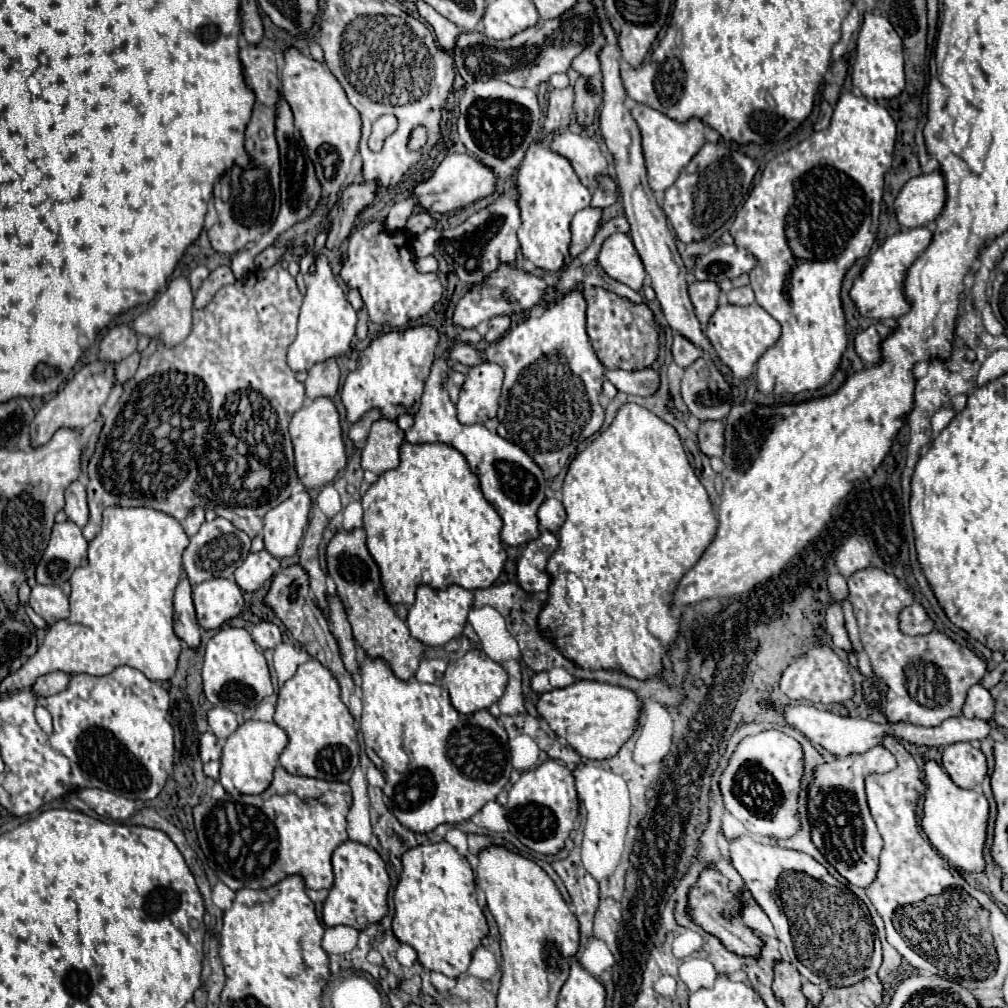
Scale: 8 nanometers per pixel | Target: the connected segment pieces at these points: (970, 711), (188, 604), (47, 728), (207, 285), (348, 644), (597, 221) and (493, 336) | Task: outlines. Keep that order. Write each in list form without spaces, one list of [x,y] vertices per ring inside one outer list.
[[[980,684],[972,686],[966,694],[966,702],[962,706],[962,716],[966,718],[982,718],[982,720],[992,720],[994,714],[994,700],[986,688]]]
[[[186,576],[180,578],[174,594],[174,632],[188,646],[196,648],[200,644],[200,626],[196,622],[196,612],[192,604],[192,584]]]
[[[38,706],[35,709],[35,717],[39,726],[46,732],[51,733],[53,730],[52,717],[43,707]]]
[[[218,266],[216,270],[210,272],[210,276],[202,282],[202,286],[198,288],[198,292],[194,294],[194,306],[196,308],[204,308],[212,296],[226,284],[234,284],[234,274],[230,270],[230,266]]]
[[[328,596],[328,608],[330,608],[330,632],[338,642],[338,648],[340,648],[342,660],[346,664],[346,670],[354,672],[358,668],[356,646],[354,646],[352,628],[350,628],[350,622],[346,618],[346,610],[344,610],[344,604],[342,604],[340,596]]]
[[[584,208],[580,210],[572,220],[572,244],[570,244],[570,256],[578,256],[584,252],[596,234],[596,230],[602,224],[602,208]]]
[[[496,316],[496,318],[492,318],[492,320],[488,322],[488,326],[490,326],[490,328],[488,328],[484,340],[496,342],[498,338],[502,338],[502,336],[508,332],[508,328],[510,328],[510,318],[508,318],[508,316]]]

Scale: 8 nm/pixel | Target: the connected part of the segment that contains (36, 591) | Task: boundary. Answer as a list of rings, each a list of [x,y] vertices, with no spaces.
[[[36,584],[30,594],[30,606],[48,624],[64,620],[70,614],[68,612],[68,598],[62,592],[62,588],[58,588],[58,586]]]

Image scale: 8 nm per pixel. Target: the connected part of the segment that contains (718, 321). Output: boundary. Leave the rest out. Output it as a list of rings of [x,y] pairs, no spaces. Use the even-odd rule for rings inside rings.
[[[722,304],[716,308],[708,322],[706,336],[712,342],[720,362],[730,368],[734,378],[748,378],[754,370],[754,364],[758,358],[776,344],[776,340],[782,334],[782,326],[778,320],[774,320],[762,306],[758,304],[748,304],[748,306],[732,306],[732,304]]]

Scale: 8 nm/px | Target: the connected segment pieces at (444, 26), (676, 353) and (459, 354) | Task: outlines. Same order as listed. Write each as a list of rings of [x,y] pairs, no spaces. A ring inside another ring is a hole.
[[[418,2],[416,6],[418,6],[420,16],[422,16],[426,22],[430,22],[430,24],[432,24],[432,28],[434,28],[434,32],[436,32],[436,38],[438,38],[440,46],[442,46],[444,50],[454,48],[454,46],[456,46],[458,36],[460,36],[462,32],[466,32],[466,30],[464,30],[464,28],[460,28],[460,26],[456,26],[456,24],[454,24],[454,22],[450,22],[448,18],[440,16],[434,8],[430,8],[430,6],[428,6],[428,4],[424,4],[424,2]]]
[[[674,332],[674,344],[672,344],[672,356],[674,356],[674,362],[680,366],[680,368],[688,368],[694,360],[698,360],[704,352],[694,346],[690,340],[686,340],[682,334]]]
[[[472,344],[454,346],[454,352],[450,352],[450,358],[456,362],[462,362],[462,364],[468,364],[468,366],[476,366],[476,364],[484,362],[482,354]]]

